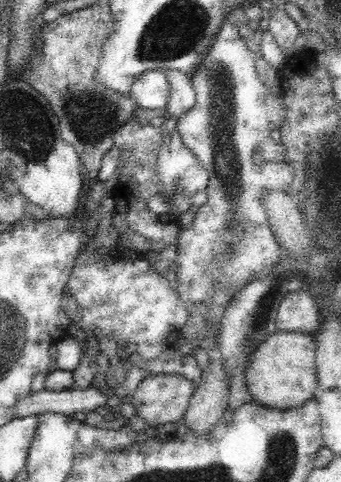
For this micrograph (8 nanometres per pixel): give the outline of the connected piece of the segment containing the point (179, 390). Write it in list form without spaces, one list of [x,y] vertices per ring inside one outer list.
[[[148,374],[130,396],[129,403],[135,408],[138,423],[157,427],[183,418],[194,390],[194,381],[186,376]]]

